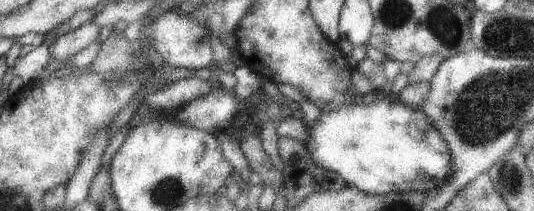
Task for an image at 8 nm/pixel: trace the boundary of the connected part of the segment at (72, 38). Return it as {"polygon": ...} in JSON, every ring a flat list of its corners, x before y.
{"polygon":[[94,22,83,24,79,29,60,36,55,44,50,45,50,56,56,60,75,61,79,52,88,50,90,43,96,43,98,34,100,34,100,27]]}

